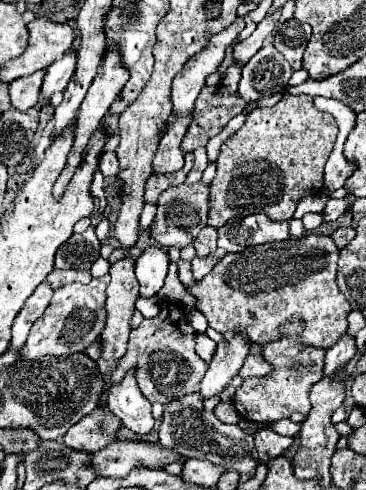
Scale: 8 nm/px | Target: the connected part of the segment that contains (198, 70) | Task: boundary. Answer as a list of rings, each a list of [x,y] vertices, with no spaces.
[[[237,17],[229,27],[213,35],[209,43],[193,59],[185,63],[185,67],[175,76],[171,87],[173,113],[183,117],[193,111],[195,99],[201,93],[205,79],[219,69],[219,65],[225,59],[225,49],[235,43],[243,27],[245,27],[245,19]]]

